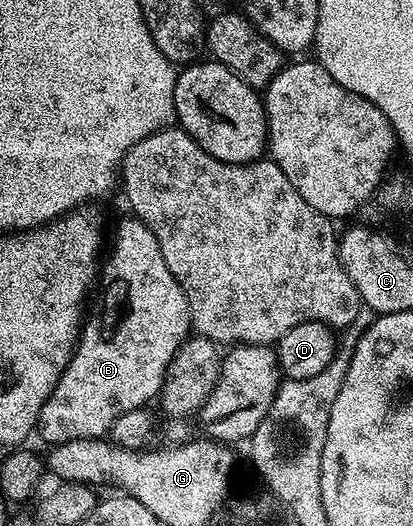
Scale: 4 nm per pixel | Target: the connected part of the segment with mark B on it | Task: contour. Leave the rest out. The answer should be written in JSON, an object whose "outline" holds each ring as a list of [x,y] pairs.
{"outline":[[[126,217],[120,220],[115,230],[115,239],[109,242],[111,255],[108,258],[106,255],[101,270],[103,295],[99,298],[99,311],[82,323],[73,356],[61,380],[57,380],[49,400],[45,400],[41,408],[37,434],[47,444],[110,435],[113,424],[117,424],[125,412],[142,410],[150,398],[151,401],[158,399],[169,364],[192,333],[189,300],[181,284],[177,284],[173,272],[169,272],[169,264],[165,264],[165,256],[161,256],[161,244],[157,244],[157,236],[153,236],[151,229],[141,219]]]}

